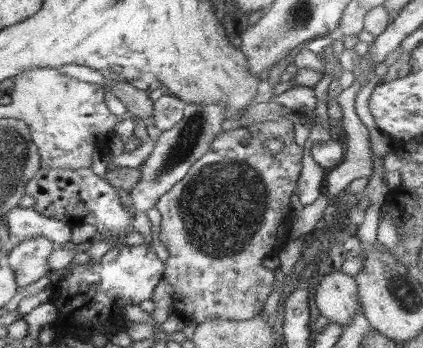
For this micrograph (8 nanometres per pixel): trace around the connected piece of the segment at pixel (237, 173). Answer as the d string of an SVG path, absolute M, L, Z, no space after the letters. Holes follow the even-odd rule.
M288 116L280 120L267 120L266 122L258 122L229 131L222 130L212 141L209 152L204 154L202 159L194 162L194 165L188 170L186 177L176 183L164 196L161 196L156 201L156 210L159 210L162 216L160 220L160 234L158 236L161 244L169 252L168 259L164 262L165 271L162 279L166 279L174 287L174 292L172 293L174 313L191 320L194 324L212 318L252 320L254 316L258 316L258 312L263 309L266 298L273 290L273 281L275 280L274 270L264 267L262 259L277 254L289 240L292 240L290 228L293 214L288 203L290 202L290 197L296 193L298 175L302 171L302 158L306 151L306 148L299 146L294 140L294 127ZM269 138L277 138L283 142L280 152L268 152L265 149L265 140Z

